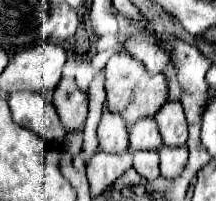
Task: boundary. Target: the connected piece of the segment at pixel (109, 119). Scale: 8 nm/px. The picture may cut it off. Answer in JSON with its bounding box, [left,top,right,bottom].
[97,111,129,153]

